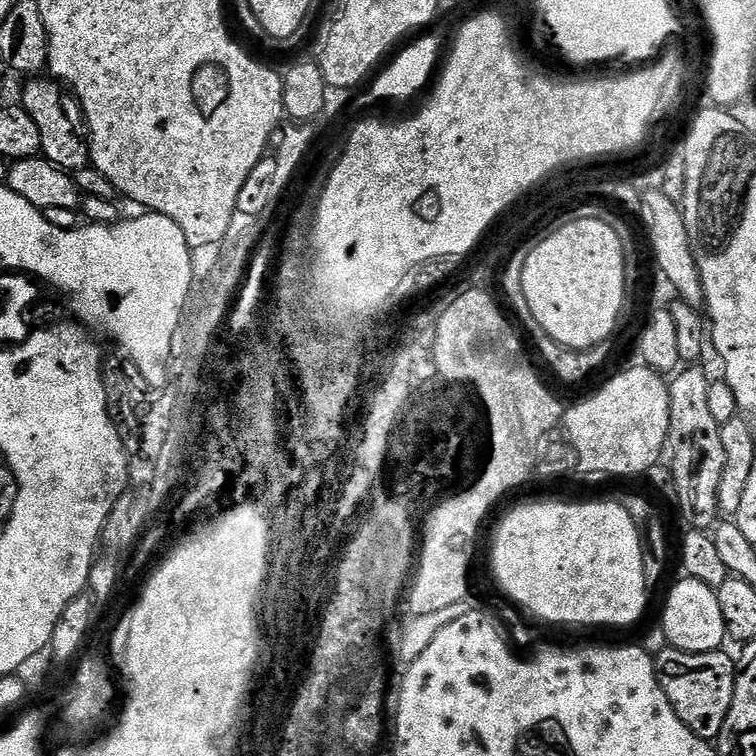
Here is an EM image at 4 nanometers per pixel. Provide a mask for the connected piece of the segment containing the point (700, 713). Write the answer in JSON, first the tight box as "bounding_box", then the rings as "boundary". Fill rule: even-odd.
{"bounding_box":[656,646,736,742],"boundary":[[[671,646],[665,652],[656,652],[656,677],[670,698],[670,706],[674,706],[674,714],[690,726],[692,733],[698,738],[712,742],[722,730],[722,722],[726,722],[726,714],[730,714],[730,702],[734,698],[734,682],[736,681],[736,660],[727,656],[727,651],[703,652],[690,654],[680,652]]]}

